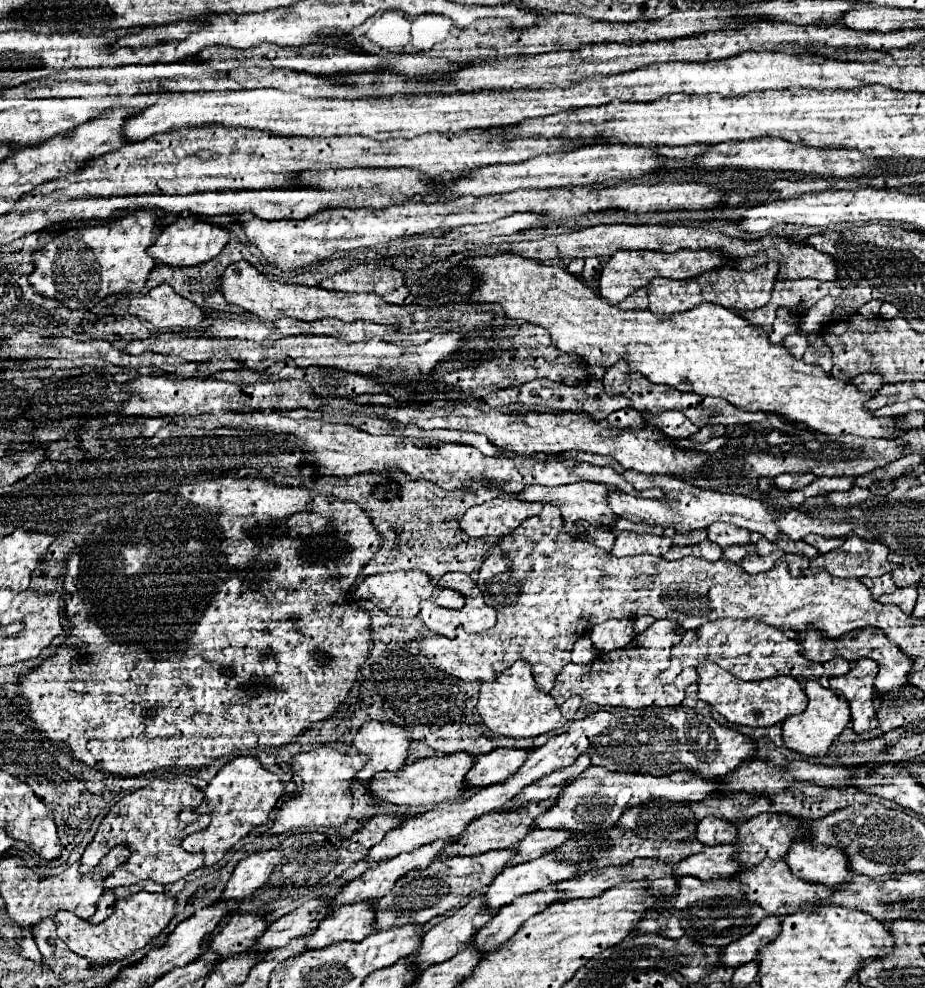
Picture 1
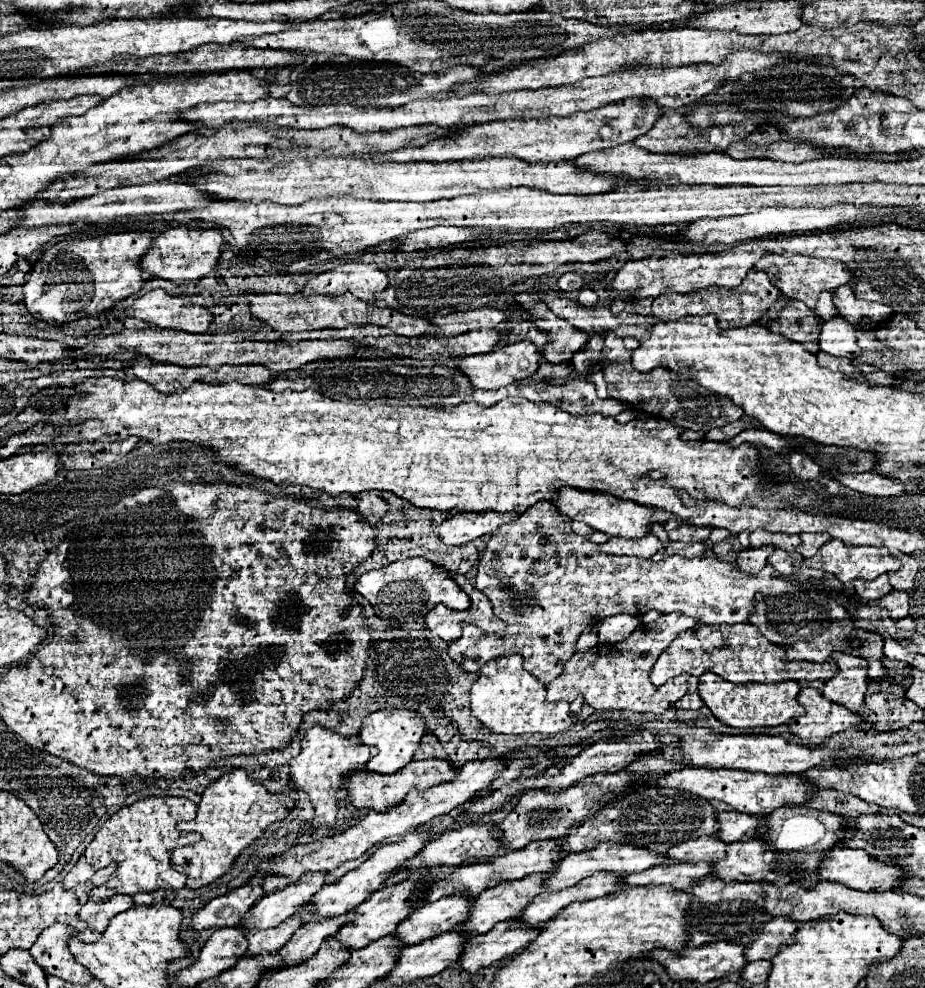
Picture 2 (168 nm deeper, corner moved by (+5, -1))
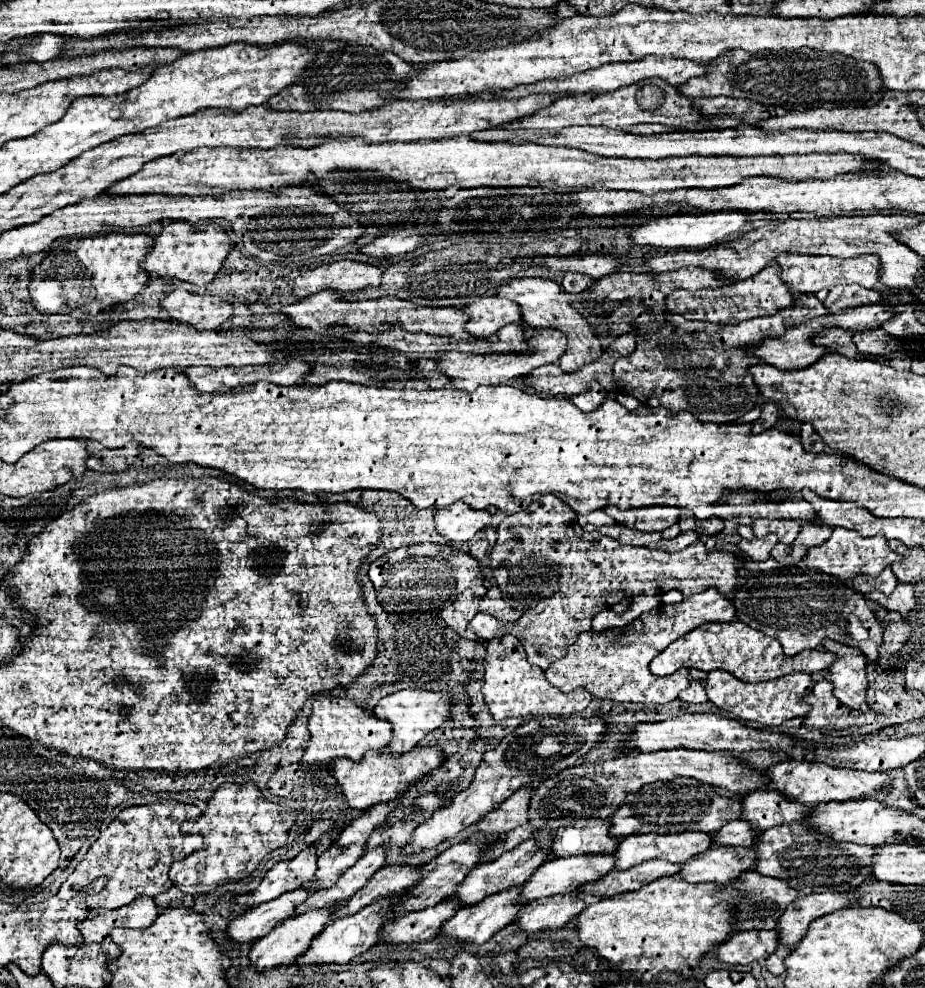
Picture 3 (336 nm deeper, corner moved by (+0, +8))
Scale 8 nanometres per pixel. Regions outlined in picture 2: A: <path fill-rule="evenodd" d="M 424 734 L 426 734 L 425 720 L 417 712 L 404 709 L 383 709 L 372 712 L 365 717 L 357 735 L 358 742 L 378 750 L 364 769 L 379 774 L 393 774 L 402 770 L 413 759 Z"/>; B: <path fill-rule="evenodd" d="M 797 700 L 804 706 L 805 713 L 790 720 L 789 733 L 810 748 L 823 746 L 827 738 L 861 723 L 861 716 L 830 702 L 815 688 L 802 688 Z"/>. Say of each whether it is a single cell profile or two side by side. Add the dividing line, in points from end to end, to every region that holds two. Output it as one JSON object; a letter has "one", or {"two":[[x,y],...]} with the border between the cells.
{"A":"one","B":"one"}

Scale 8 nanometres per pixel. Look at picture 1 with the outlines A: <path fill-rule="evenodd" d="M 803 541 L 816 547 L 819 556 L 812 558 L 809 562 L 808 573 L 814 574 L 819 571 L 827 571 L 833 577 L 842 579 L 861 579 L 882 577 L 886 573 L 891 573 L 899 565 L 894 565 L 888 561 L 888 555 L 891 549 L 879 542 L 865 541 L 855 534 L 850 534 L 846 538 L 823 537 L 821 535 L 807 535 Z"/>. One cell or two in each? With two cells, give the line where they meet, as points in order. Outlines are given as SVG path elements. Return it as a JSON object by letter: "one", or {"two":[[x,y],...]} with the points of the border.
{"A":{"two":[[845,538],[836,548],[819,555]]}}

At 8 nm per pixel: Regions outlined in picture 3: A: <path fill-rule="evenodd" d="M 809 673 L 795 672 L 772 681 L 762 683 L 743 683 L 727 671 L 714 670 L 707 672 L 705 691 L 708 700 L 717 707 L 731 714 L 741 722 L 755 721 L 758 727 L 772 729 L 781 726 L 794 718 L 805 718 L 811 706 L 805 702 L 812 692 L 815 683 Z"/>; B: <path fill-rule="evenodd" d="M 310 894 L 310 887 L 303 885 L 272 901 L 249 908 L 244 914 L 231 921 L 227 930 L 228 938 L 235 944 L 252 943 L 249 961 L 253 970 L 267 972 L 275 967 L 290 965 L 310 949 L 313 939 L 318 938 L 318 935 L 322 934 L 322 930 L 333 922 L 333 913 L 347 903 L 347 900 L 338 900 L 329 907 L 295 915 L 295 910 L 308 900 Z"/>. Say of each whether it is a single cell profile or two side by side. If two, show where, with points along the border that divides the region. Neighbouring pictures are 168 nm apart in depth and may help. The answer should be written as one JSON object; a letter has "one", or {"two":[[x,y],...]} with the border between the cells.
{"A":"one","B":{"two":[[295,915],[282,920],[252,943]]}}

